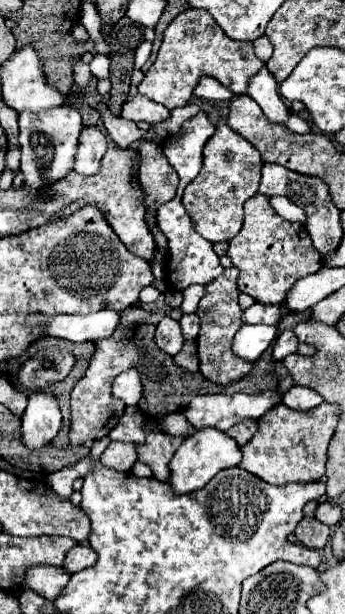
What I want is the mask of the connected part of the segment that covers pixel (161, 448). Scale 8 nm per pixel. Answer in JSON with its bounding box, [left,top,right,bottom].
[137,434,181,482]

